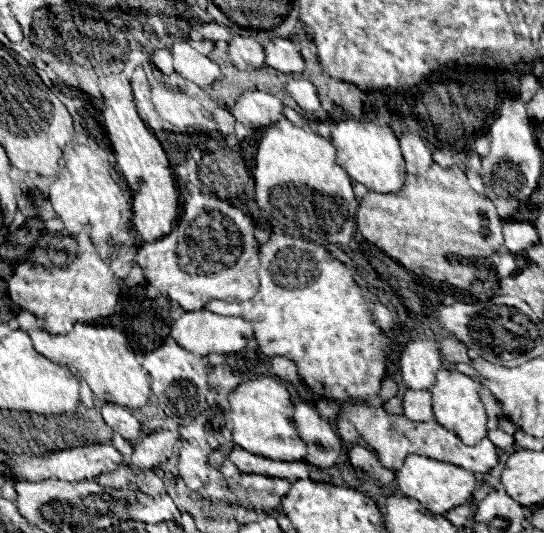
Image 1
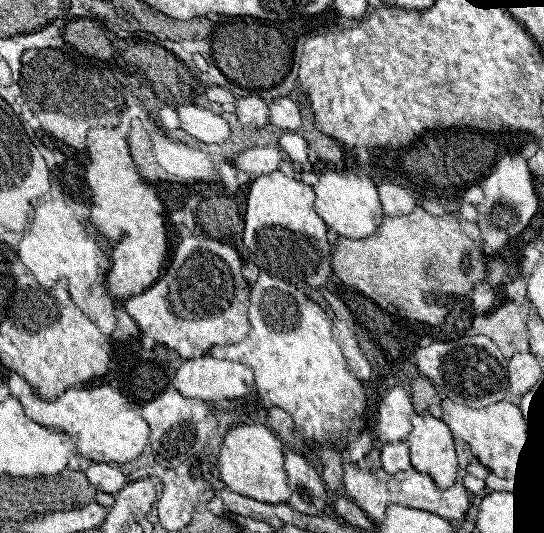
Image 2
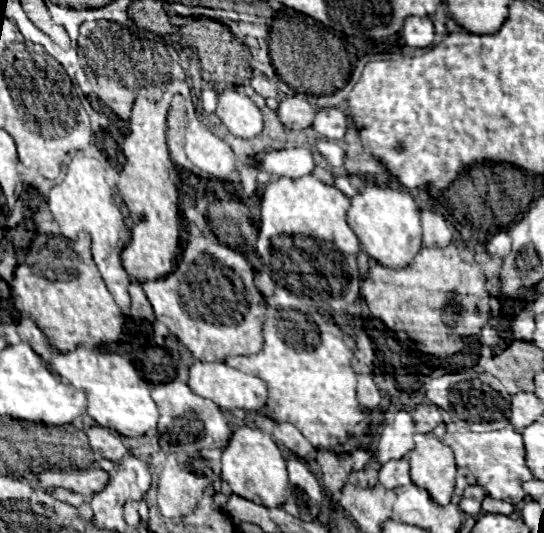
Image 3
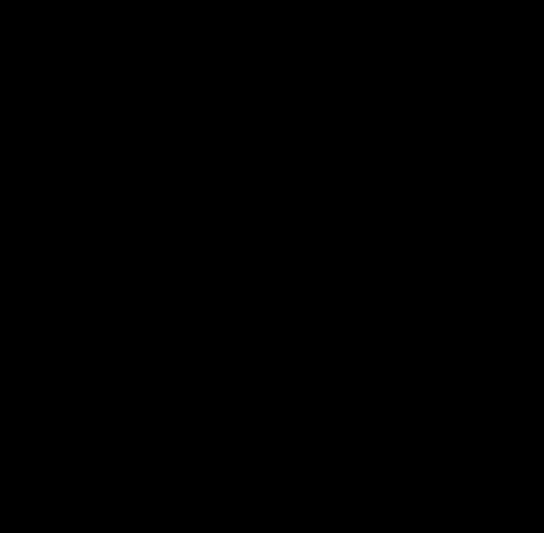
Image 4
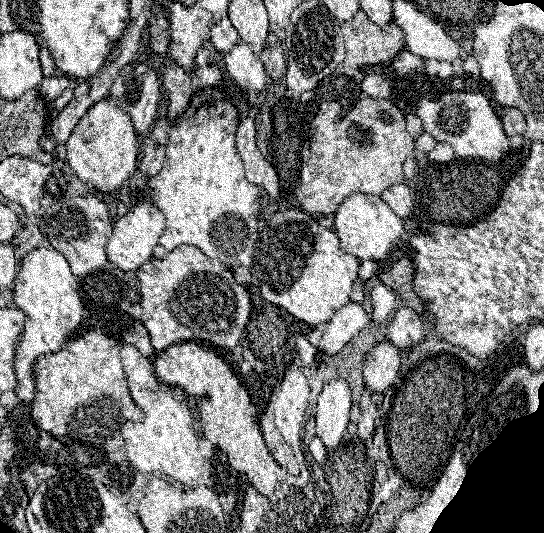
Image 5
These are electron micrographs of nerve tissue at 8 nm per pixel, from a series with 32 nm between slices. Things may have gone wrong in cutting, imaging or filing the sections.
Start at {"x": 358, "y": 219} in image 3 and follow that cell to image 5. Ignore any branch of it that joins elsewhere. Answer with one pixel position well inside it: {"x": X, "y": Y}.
{"x": 368, "y": 228}

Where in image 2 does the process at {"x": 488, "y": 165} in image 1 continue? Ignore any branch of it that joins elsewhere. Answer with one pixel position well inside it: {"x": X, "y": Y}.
{"x": 510, "y": 204}

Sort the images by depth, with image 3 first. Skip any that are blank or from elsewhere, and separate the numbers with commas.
3, 5, 2, 1

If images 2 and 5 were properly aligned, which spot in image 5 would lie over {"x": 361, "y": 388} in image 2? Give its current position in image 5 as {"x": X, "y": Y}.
{"x": 238, "y": 118}

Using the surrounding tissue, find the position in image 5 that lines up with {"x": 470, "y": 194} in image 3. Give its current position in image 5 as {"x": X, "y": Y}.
{"x": 447, "y": 208}

